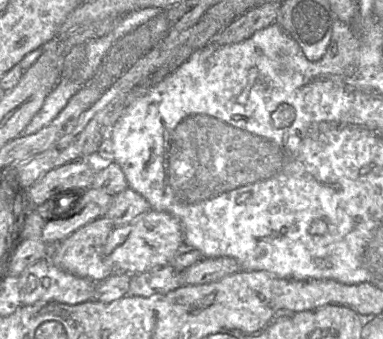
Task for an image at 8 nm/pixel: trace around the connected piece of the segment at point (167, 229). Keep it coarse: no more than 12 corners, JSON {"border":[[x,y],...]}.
{"border":[[150,209],[115,226],[104,252],[116,271],[168,265],[180,222]]}

